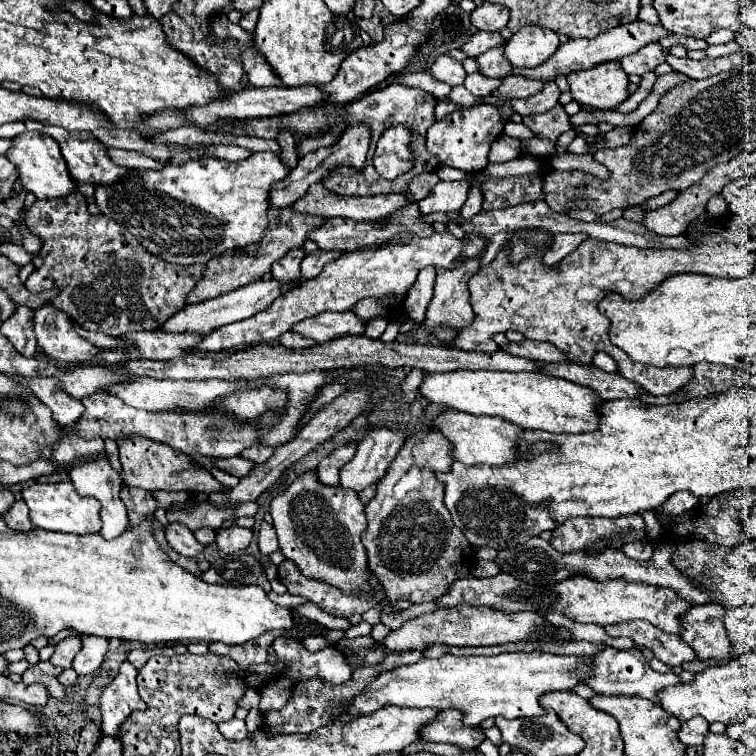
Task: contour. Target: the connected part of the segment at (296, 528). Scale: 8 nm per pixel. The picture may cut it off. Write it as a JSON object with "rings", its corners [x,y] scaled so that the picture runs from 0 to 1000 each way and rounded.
{"rings":[[[405,624],[378,651],[368,653],[357,664],[357,680],[362,685],[362,701],[368,706],[370,730],[381,741],[386,741],[402,762],[426,767],[437,775],[450,778],[452,783],[463,783],[476,791],[492,788],[484,725],[476,717],[476,706],[484,701],[484,683],[481,683],[481,667],[476,664],[471,651],[455,651],[455,646],[450,646],[450,643],[429,646],[418,635],[418,624]]]}

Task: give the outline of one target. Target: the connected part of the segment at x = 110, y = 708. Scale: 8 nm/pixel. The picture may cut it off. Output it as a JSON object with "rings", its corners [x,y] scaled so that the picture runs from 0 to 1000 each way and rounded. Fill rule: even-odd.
{"rings":[[[164,876],[159,881],[156,894],[135,915],[132,942],[135,942],[138,971],[148,971],[156,976],[161,963],[159,958],[164,958],[177,939],[193,937],[193,929],[185,923],[180,910],[180,894],[183,894],[183,886],[172,876]]]}

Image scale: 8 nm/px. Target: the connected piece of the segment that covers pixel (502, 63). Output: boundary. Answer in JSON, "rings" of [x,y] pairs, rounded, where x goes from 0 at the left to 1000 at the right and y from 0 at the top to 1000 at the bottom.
{"rings":[[[664,61],[630,74],[630,82],[632,82],[632,95],[640,98],[643,103],[669,103],[677,93],[672,90],[672,82],[667,79]]]}

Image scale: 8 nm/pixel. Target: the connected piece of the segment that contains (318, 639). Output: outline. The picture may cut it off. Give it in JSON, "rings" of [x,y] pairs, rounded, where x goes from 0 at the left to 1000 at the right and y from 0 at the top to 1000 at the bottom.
{"rings":[[[425,840],[406,843],[398,848],[398,851],[409,861],[421,861],[435,854],[444,854],[447,852],[447,849],[440,851]]]}

